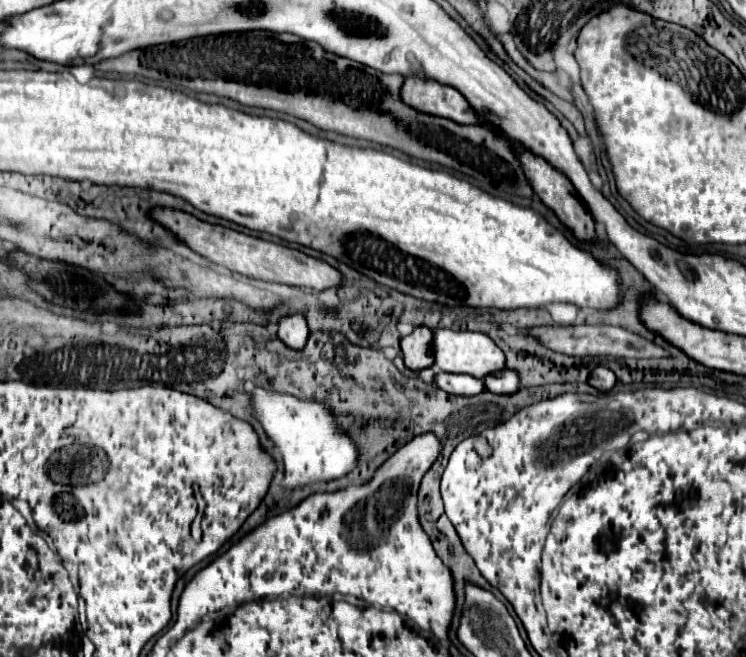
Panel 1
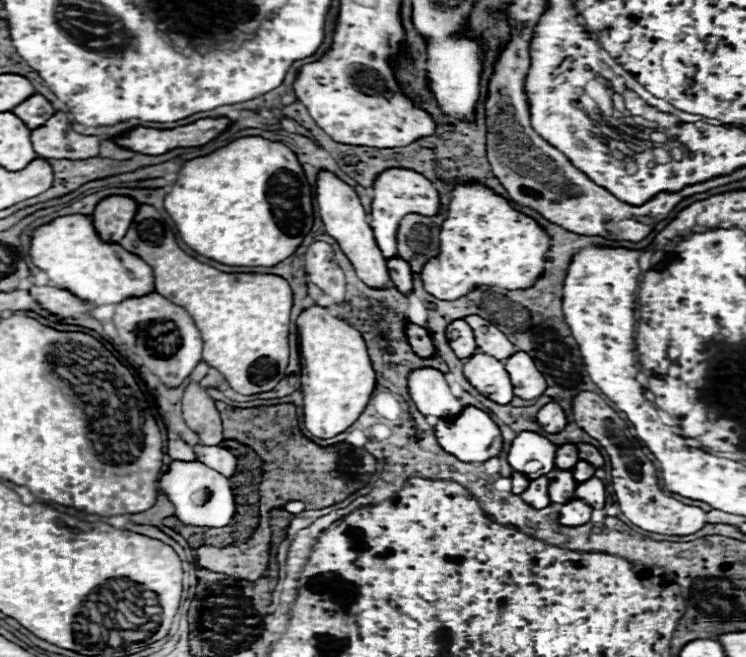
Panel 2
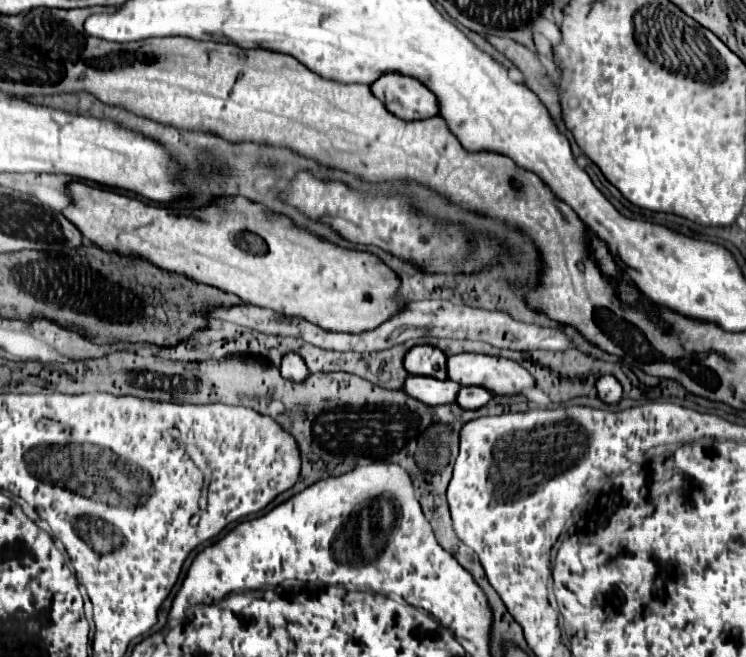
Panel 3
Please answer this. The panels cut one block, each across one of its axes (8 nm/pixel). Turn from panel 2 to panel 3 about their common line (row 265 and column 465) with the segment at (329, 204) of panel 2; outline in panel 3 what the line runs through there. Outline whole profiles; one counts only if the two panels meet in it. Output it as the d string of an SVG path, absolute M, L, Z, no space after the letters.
M464 352L448 356L448 378L458 382L460 386L484 386L494 394L516 394L522 388L534 386L534 378L514 360L500 356L486 356L476 352Z

